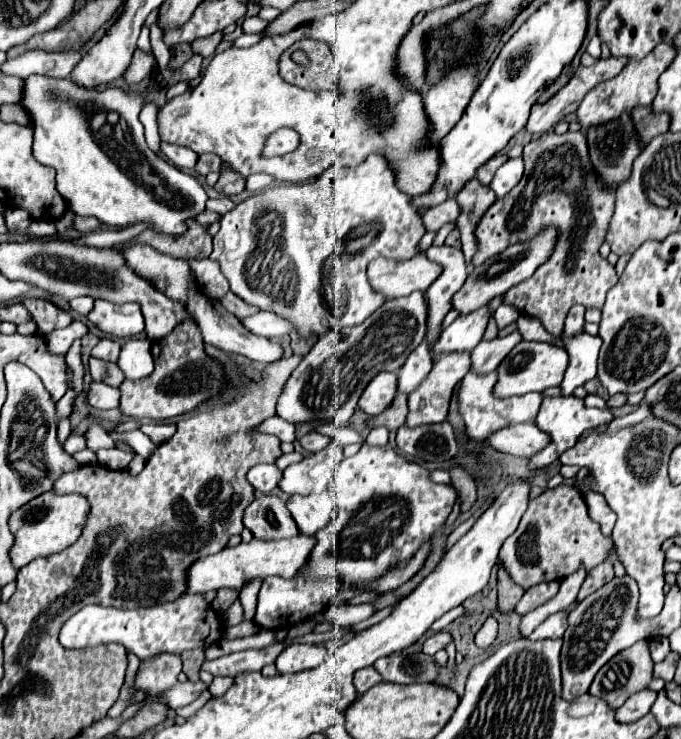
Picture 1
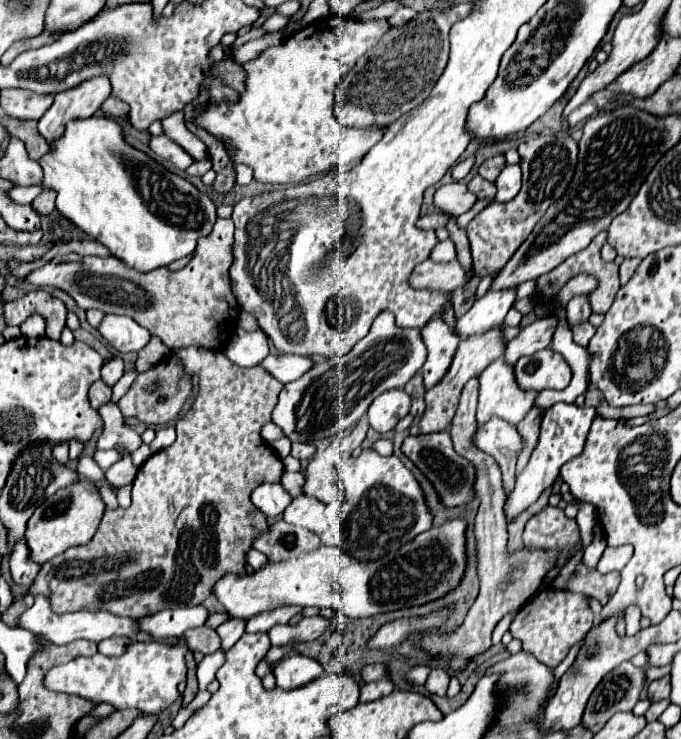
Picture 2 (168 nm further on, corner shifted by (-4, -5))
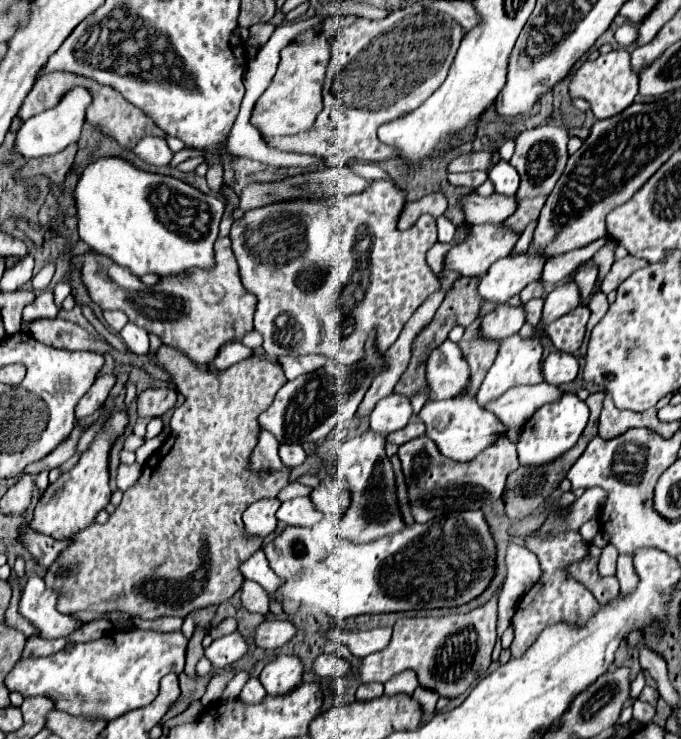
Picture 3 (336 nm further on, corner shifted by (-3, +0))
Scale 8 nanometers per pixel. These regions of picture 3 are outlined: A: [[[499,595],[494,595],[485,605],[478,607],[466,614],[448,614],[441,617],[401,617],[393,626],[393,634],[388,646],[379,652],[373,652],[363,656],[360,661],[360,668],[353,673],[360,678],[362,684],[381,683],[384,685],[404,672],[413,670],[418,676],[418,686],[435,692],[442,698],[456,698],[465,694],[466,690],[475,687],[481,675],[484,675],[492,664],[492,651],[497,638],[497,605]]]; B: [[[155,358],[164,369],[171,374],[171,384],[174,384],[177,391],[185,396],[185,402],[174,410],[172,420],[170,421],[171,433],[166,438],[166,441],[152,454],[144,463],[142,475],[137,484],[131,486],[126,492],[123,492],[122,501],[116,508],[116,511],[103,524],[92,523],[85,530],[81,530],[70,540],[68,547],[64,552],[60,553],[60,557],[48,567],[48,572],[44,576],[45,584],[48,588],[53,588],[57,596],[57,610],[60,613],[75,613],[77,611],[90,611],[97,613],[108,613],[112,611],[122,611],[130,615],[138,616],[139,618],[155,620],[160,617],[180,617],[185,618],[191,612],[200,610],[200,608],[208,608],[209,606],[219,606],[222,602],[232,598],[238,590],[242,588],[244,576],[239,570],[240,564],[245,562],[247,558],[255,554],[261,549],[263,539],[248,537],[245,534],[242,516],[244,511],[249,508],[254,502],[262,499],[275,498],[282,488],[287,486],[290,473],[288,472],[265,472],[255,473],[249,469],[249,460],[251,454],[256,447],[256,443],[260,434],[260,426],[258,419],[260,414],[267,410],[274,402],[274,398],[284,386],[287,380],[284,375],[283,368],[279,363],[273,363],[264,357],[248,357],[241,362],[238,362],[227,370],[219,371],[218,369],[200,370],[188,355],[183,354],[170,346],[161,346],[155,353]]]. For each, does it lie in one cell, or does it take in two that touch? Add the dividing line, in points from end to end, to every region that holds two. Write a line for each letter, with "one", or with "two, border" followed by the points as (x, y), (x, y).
A: one
B: one

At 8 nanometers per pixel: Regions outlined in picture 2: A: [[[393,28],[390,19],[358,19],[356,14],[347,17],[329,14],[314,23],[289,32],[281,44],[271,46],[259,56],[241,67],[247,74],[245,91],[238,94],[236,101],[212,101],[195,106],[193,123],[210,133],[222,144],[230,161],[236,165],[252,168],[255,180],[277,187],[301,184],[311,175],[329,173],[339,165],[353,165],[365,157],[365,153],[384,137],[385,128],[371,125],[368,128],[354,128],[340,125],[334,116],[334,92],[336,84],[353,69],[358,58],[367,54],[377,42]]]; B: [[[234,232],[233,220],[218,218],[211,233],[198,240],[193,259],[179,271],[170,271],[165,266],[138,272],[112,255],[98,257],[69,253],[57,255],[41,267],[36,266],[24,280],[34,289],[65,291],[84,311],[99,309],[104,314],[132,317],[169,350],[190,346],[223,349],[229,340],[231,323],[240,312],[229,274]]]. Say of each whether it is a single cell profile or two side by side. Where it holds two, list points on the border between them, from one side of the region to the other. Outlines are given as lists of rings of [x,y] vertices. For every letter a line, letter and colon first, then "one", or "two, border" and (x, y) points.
A: one
B: one

